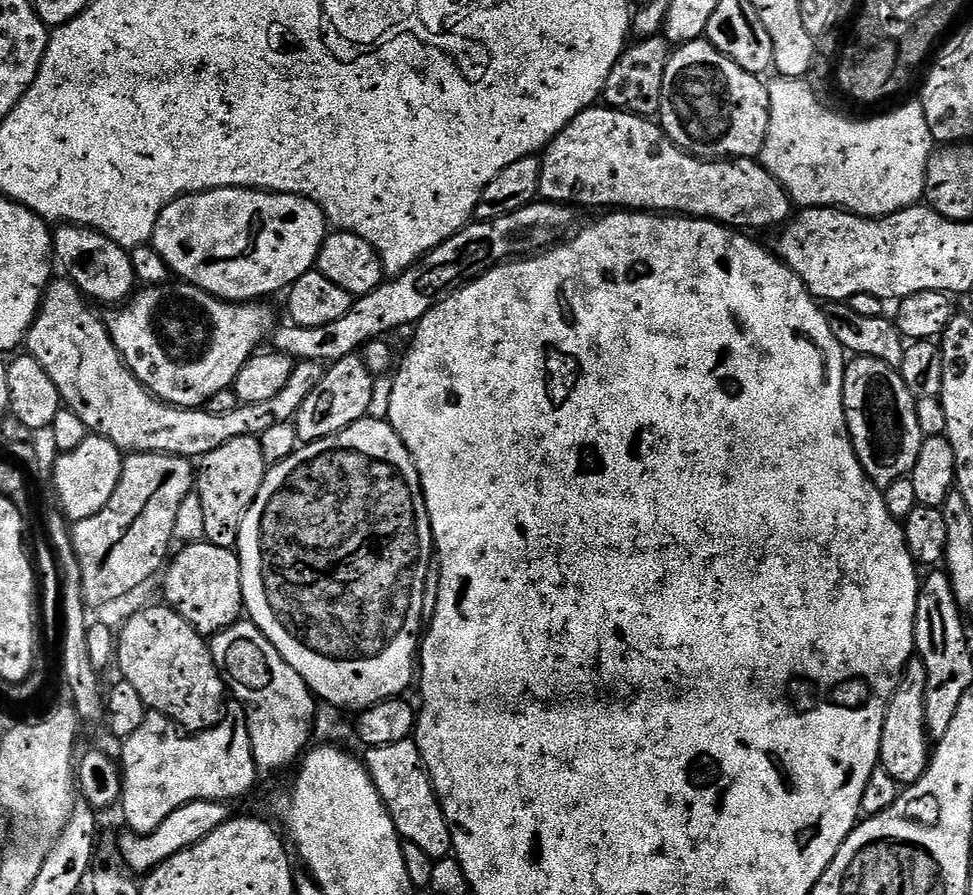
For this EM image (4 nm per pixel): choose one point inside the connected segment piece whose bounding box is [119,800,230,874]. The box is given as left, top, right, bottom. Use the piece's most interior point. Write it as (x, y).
(189, 824)

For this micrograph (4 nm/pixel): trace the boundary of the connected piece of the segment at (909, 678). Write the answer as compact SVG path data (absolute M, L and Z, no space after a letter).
M913 658L904 667L900 684L892 701L888 703L880 743L879 767L884 768L886 774L890 774L890 778L894 778L901 786L918 782L918 778L922 778L922 774L928 769L930 741L926 726L925 690L926 666L918 658Z

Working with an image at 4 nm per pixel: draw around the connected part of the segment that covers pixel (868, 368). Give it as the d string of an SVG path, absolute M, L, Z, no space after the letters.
M856 356L844 370L844 413L848 433L864 473L877 486L911 477L924 435L918 426L915 396L906 390L899 371L873 356Z

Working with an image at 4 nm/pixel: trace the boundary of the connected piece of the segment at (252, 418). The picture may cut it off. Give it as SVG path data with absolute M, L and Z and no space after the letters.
M67 278L53 279L44 293L36 321L26 337L27 355L33 356L50 374L50 382L58 386L61 401L72 409L88 427L89 433L114 442L121 453L153 452L167 456L202 458L218 446L226 446L230 438L259 438L273 426L291 424L298 406L322 382L325 365L301 360L290 374L290 382L266 402L241 404L226 414L210 414L204 408L175 408L148 391L147 386L124 365L120 351L114 346L108 325L87 308L79 288Z

